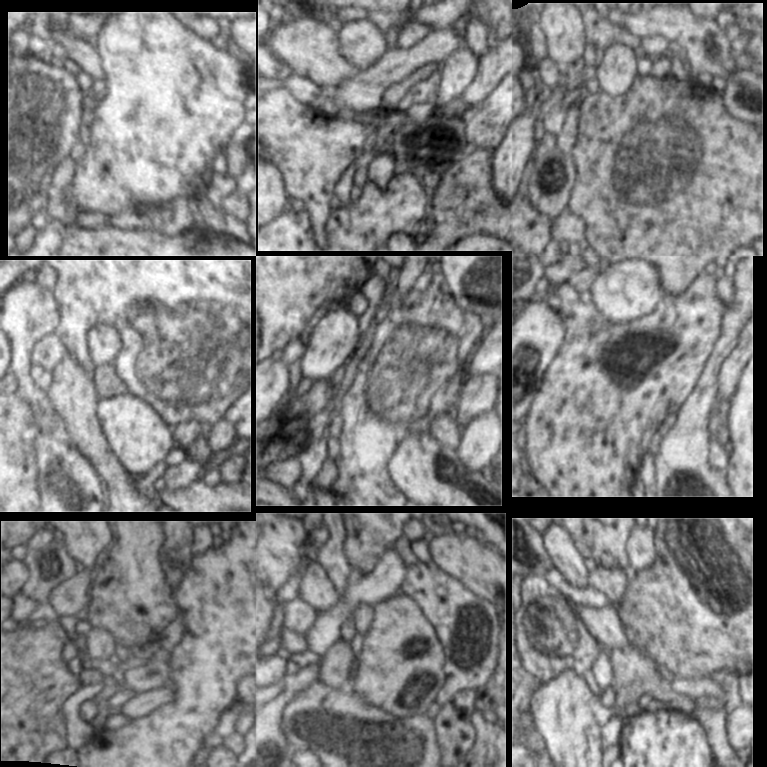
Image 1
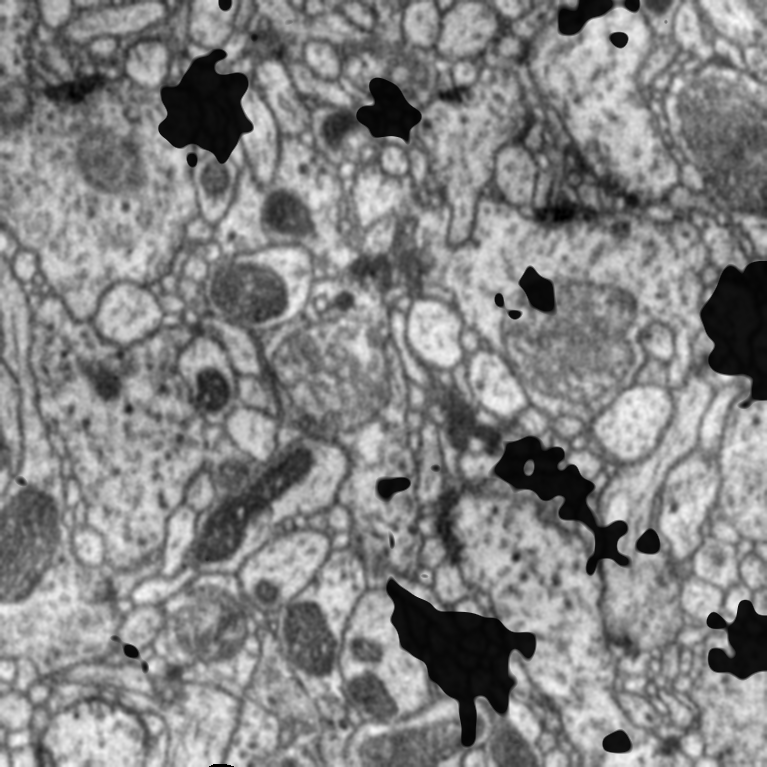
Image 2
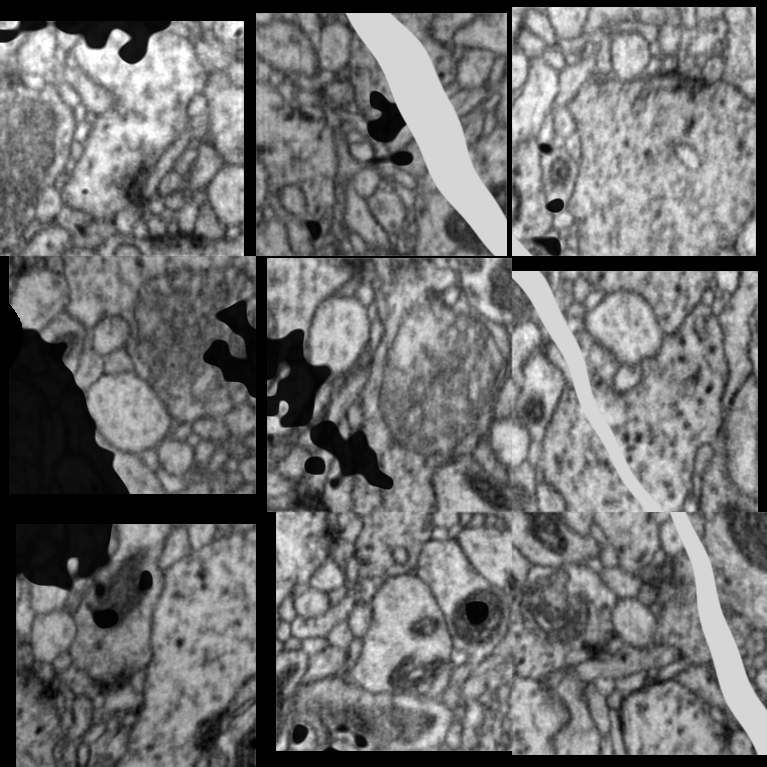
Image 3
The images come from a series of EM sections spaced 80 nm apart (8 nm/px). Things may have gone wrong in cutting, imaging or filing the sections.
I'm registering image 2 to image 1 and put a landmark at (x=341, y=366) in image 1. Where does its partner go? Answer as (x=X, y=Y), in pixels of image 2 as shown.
(x=415, y=359)

